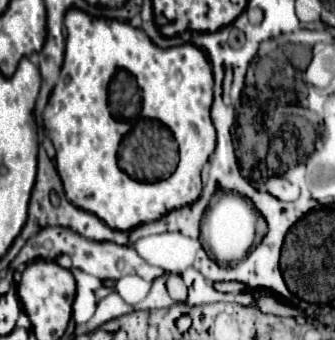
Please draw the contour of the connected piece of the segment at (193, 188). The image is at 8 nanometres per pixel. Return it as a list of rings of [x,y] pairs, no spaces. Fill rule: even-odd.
[[[119,38],[121,42],[117,44],[119,50],[129,52],[131,60],[139,60],[137,64],[129,64],[129,72],[133,74],[142,91],[142,108],[140,115],[142,118],[156,119],[163,122],[165,126],[171,128],[177,144],[179,144],[179,164],[173,176],[169,176],[163,182],[137,182],[131,180],[125,172],[119,170],[117,166],[117,150],[121,145],[121,138],[125,134],[125,124],[109,114],[107,108],[107,98],[105,90],[107,84],[113,76],[87,76],[83,68],[73,66],[75,70],[63,68],[59,74],[59,82],[53,88],[53,94],[45,106],[43,112],[43,124],[47,128],[47,134],[57,150],[55,162],[57,162],[57,172],[63,180],[65,194],[71,204],[75,204],[81,210],[87,210],[101,218],[107,226],[115,230],[133,230],[139,224],[159,220],[167,212],[175,208],[183,208],[187,204],[193,204],[201,194],[201,168],[207,162],[207,158],[215,150],[215,127],[209,116],[209,108],[213,102],[213,74],[207,56],[197,46],[186,43],[173,48],[159,48],[153,44],[153,52],[147,50],[137,50],[141,44],[135,44],[133,40]]]

